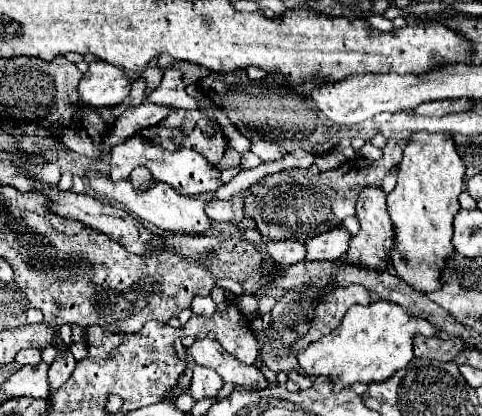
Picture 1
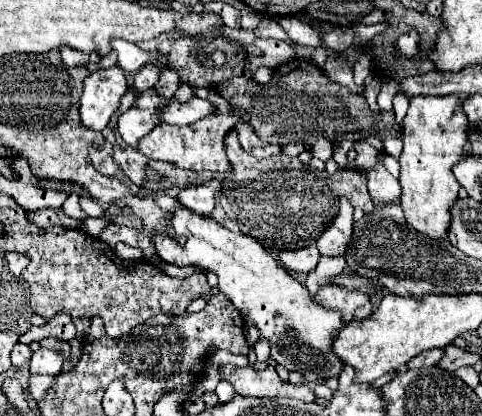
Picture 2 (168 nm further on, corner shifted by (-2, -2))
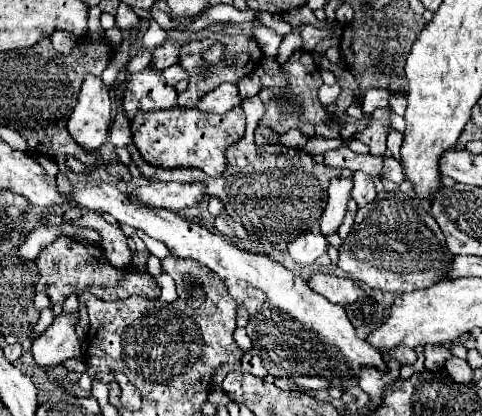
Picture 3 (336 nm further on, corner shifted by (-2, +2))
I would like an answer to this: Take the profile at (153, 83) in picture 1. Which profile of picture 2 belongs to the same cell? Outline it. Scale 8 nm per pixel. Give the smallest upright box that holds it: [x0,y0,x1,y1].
[155,68,179,98]

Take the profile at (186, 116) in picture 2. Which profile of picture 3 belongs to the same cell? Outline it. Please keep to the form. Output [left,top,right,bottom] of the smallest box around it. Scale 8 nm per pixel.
[197,84,239,114]

